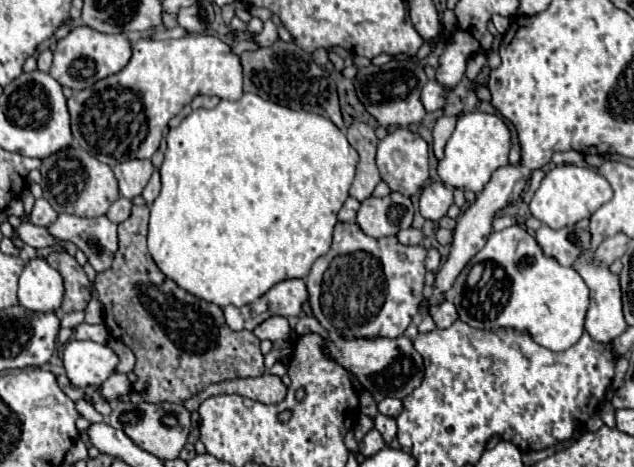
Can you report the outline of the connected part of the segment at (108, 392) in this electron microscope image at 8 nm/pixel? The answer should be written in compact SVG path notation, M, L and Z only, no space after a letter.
M111 374L103 384L101 384L101 396L107 398L109 402L115 402L117 396L129 394L131 392L131 382L127 380L125 374Z

